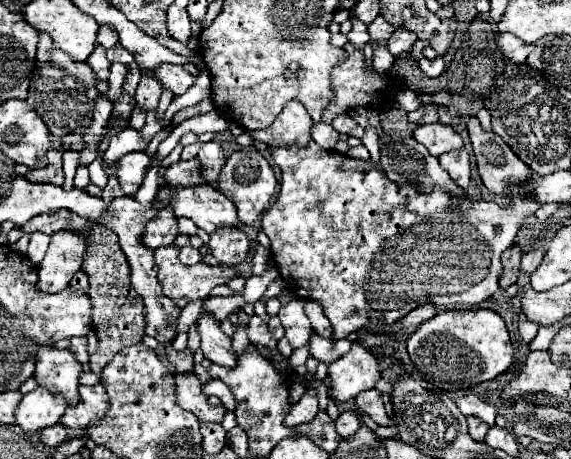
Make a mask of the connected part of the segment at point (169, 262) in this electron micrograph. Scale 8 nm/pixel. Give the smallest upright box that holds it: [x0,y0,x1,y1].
[156,246,238,304]

